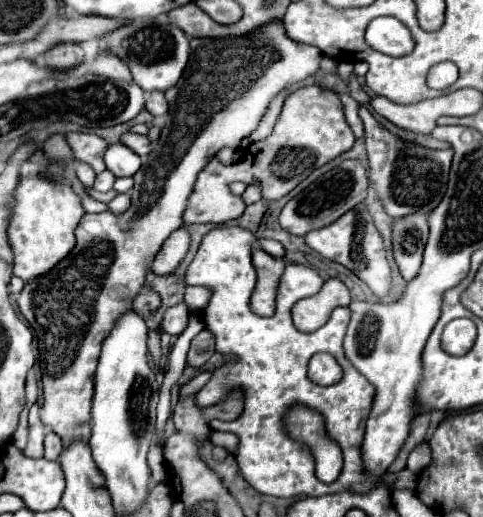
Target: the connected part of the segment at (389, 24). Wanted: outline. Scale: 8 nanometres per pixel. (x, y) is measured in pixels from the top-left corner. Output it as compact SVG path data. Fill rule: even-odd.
M376 17L365 33L365 40L376 51L392 57L408 55L414 49L414 39L410 29L396 17Z

